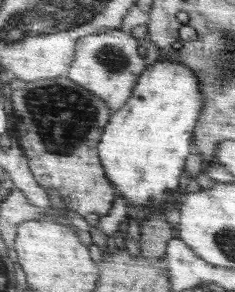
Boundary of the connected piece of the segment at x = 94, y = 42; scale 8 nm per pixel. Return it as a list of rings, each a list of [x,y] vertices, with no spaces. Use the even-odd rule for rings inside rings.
[[[121,29],[100,31],[78,40],[74,62],[68,70],[68,78],[77,85],[87,88],[92,95],[106,102],[113,113],[120,110],[133,95],[146,64],[138,54],[138,38],[126,34]]]

